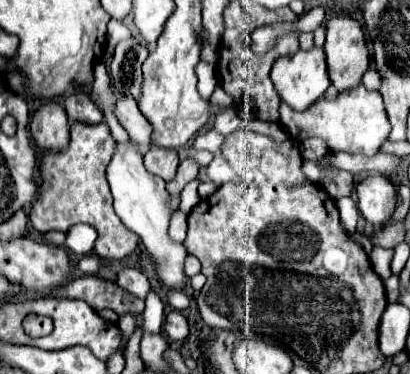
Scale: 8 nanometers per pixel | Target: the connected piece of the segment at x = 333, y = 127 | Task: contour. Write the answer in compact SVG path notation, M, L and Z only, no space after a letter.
M363 85L351 91L339 93L333 101L327 101L325 97L321 97L305 111L295 111L287 103L281 103L279 123L295 143L305 141L307 137L319 137L327 143L327 149L331 153L347 151L347 153L373 155L379 151L379 147L387 141L391 133L391 125L383 109L381 95L377 91L367 91Z

